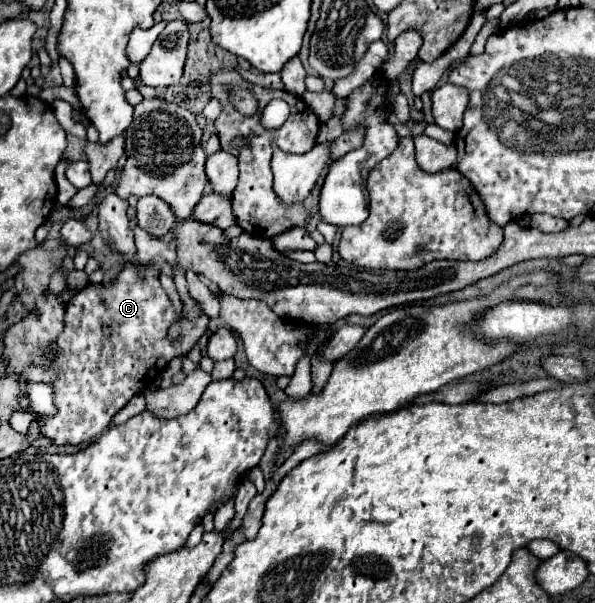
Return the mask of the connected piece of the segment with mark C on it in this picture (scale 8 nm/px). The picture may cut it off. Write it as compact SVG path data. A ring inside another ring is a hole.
M128 264L118 272L118 276L112 278L110 284L90 284L84 290L76 292L70 302L66 304L66 314L64 314L64 330L60 338L56 338L56 346L48 350L48 358L52 362L48 366L28 366L20 378L26 382L46 382L52 384L54 388L54 406L56 414L54 416L42 416L42 414L32 414L34 420L40 424L40 434L50 438L56 446L66 446L66 444L82 444L90 442L92 438L100 436L112 422L112 416L122 410L128 400L134 394L140 394L152 382L156 376L164 372L168 362L176 356L186 356L192 346L200 340L202 334L208 332L208 316L200 308L200 316L196 322L188 322L186 312L176 312L166 290L160 286L156 270L144 270L140 272L136 266ZM180 320L182 332L176 340L168 336L168 330L172 322ZM104 328L110 328L112 334L104 336Z

